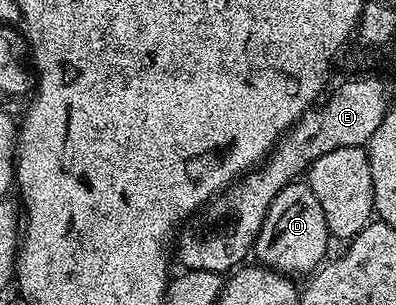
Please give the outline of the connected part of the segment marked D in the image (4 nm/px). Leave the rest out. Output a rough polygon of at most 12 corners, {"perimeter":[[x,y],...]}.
{"perimeter":[[307,181],[274,196],[257,263],[308,276],[330,235]]}

